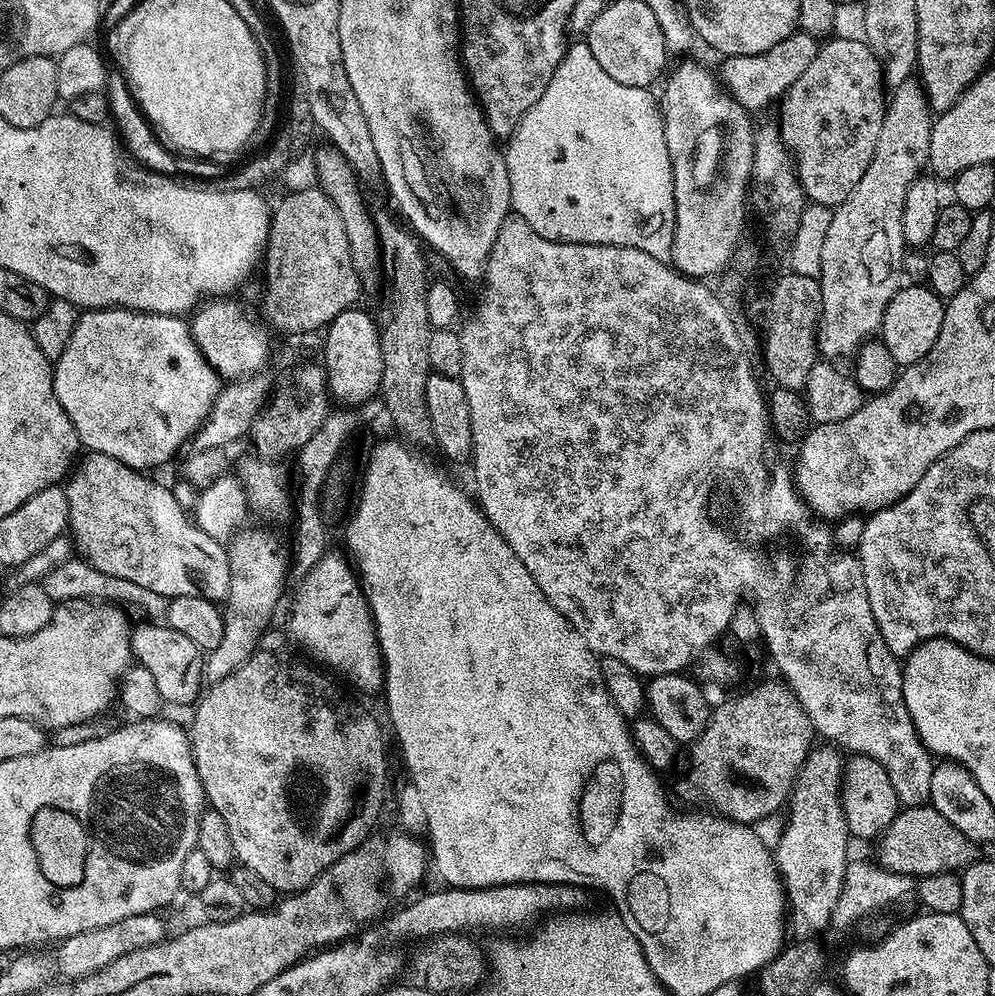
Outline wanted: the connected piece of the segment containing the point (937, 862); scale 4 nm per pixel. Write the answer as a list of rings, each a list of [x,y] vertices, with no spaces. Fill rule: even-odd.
[[[931,806],[905,807],[897,812],[888,829],[879,837],[878,843],[879,867],[900,878],[919,878],[943,872],[959,873],[968,865],[975,864],[978,859],[976,841],[966,838],[962,830],[950,826],[950,822],[946,822],[946,818],[942,818],[942,814],[938,814],[938,810]]]

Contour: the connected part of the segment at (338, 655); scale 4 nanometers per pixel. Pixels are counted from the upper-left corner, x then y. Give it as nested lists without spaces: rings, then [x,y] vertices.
[[[325,551],[313,568],[303,573],[304,581],[296,588],[292,609],[288,612],[288,636],[309,656],[309,661],[323,666],[329,673],[337,672],[348,684],[353,684],[360,692],[379,693],[384,687],[384,654],[376,637],[376,624],[368,609],[357,575],[334,552]]]

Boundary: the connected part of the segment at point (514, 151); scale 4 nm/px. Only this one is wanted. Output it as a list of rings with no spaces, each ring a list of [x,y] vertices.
[[[587,42],[569,43],[558,70],[554,70],[554,78],[546,86],[546,94],[526,110],[522,122],[507,137],[508,148],[503,149],[506,170],[510,178],[511,211],[524,219],[526,226],[534,230],[534,234],[542,234],[542,238],[550,238],[550,242],[566,242],[567,244],[609,244],[610,246],[626,246],[637,248],[654,258],[667,261],[672,255],[674,230],[676,229],[676,199],[674,198],[674,174],[670,154],[666,150],[666,134],[664,133],[664,115],[660,113],[660,105],[655,95],[647,88],[638,86],[622,86],[622,82],[614,82],[602,66],[598,66],[598,58],[590,54]]]

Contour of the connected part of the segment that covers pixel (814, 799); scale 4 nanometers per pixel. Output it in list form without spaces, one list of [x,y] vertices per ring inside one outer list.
[[[824,742],[813,747],[806,762],[800,767],[800,773],[796,775],[796,783],[792,786],[792,794],[786,801],[786,813],[788,821],[784,824],[784,833],[780,836],[776,848],[774,844],[774,859],[776,868],[780,871],[780,879],[784,881],[786,893],[786,912],[790,917],[790,928],[800,934],[816,934],[829,927],[831,911],[838,902],[840,890],[843,886],[844,872],[850,861],[848,855],[848,840],[850,833],[846,826],[844,811],[840,805],[840,786],[844,770],[845,757],[839,747]]]

